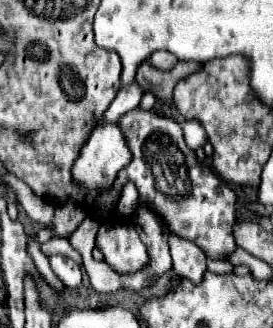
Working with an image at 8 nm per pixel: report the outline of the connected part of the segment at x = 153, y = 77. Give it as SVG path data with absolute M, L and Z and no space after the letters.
M142 62L136 74L136 82L144 92L150 90L160 102L172 102L172 90L178 84L178 80L196 72L198 68L200 68L198 62L178 62L172 70L164 72Z

